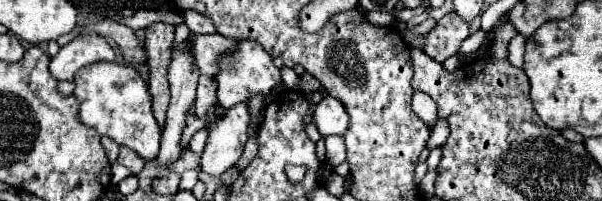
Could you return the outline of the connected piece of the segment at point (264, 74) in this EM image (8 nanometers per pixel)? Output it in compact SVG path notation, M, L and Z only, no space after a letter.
M240 41L238 51L232 57L224 57L220 61L220 73L216 77L218 81L218 101L222 107L234 107L236 103L252 97L252 95L266 95L272 89L282 85L280 69L272 63L272 57L262 49L260 43L256 41Z

